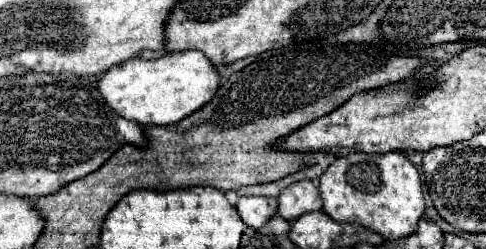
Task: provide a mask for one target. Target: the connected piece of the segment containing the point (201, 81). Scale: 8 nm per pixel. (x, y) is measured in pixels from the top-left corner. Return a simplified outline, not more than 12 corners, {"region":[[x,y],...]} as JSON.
{"region":[[203,52],[129,60],[99,92],[119,116],[167,126],[207,104]]}

